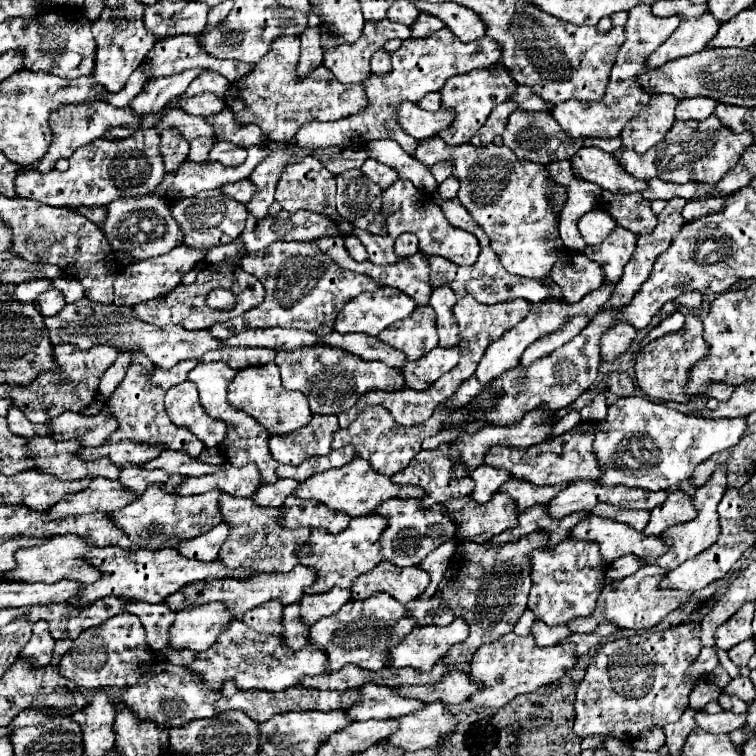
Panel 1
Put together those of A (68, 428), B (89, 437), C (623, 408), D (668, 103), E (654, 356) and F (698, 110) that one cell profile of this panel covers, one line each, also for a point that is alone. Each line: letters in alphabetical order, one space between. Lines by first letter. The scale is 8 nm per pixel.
A B
C
D
E
F

